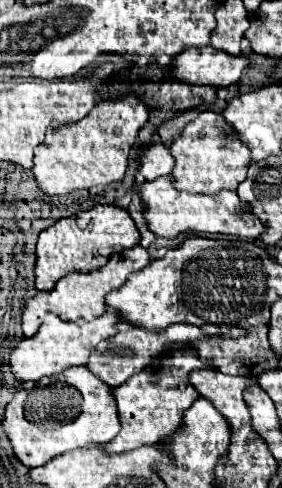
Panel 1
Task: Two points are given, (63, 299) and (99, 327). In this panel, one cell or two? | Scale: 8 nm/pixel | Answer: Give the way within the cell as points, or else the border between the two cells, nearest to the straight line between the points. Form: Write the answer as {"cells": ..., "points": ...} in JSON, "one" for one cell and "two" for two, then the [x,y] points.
{"cells":"two","points":[[46,321],[50,317],[57,317],[59,321],[77,322],[83,317],[94,318],[103,315],[105,311],[108,311],[108,308]]}

